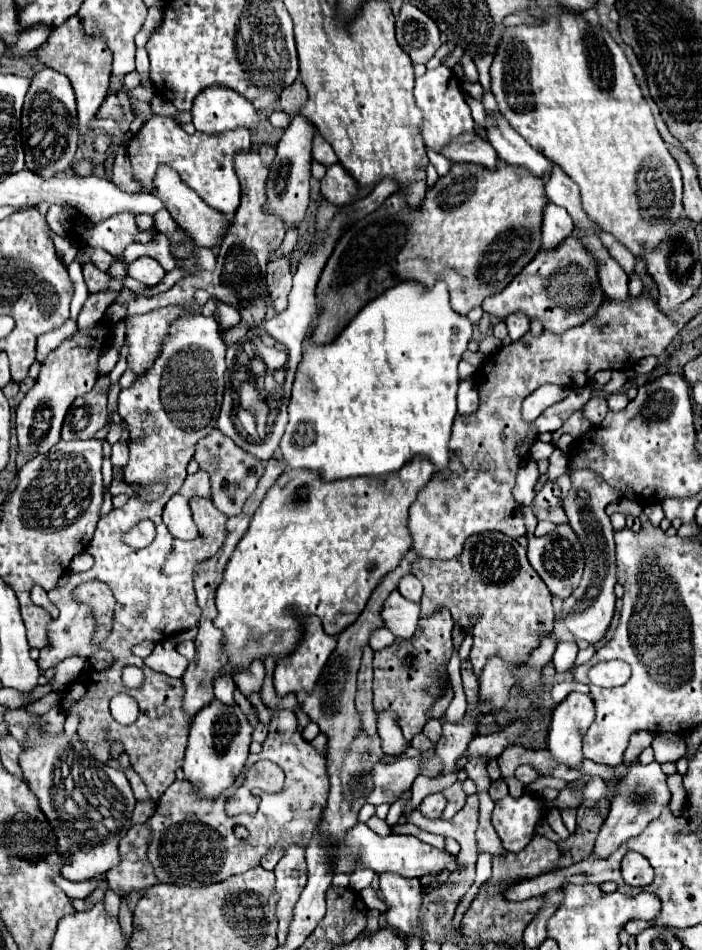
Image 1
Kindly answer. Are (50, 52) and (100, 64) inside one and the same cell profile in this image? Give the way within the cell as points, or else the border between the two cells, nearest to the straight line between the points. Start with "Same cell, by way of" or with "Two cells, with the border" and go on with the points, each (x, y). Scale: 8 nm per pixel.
Same cell, by way of (90, 54)

